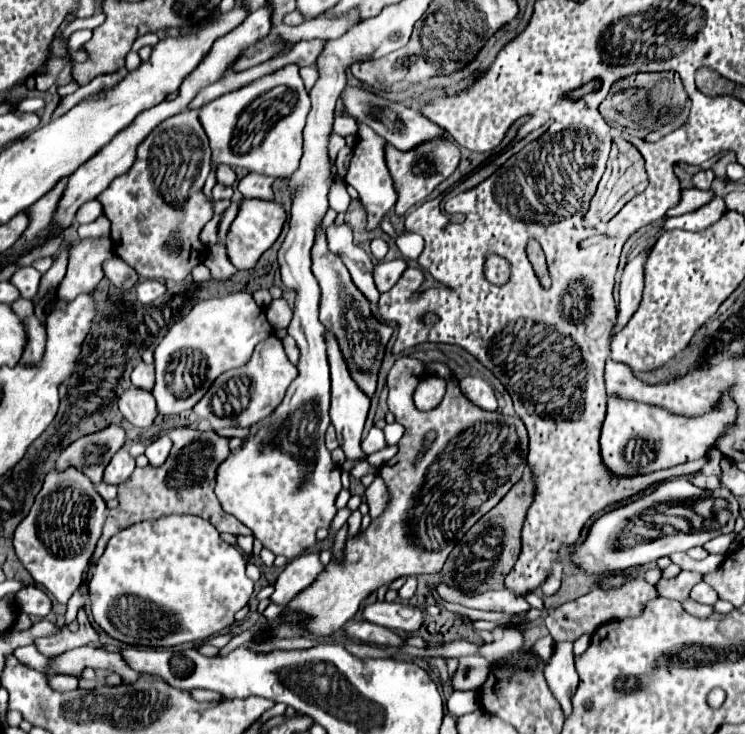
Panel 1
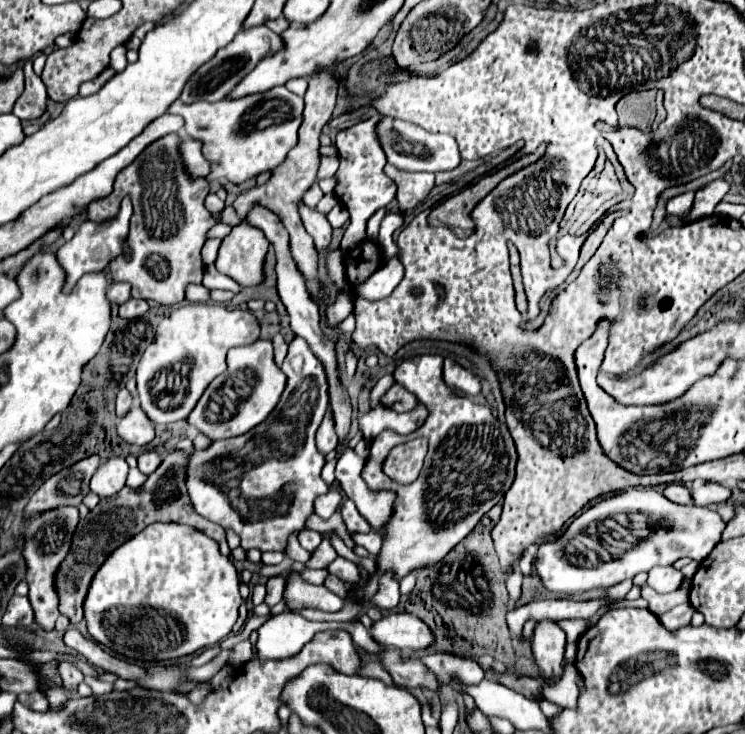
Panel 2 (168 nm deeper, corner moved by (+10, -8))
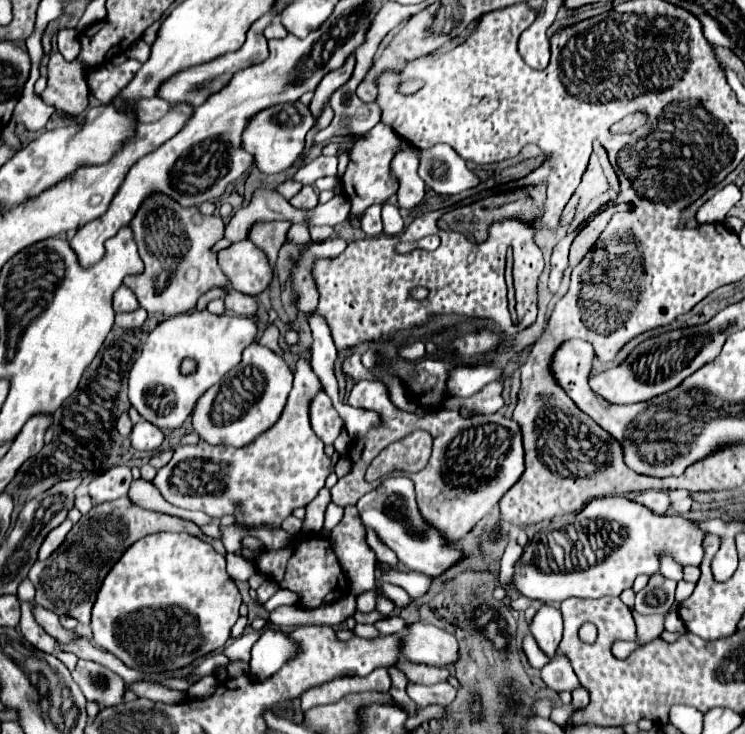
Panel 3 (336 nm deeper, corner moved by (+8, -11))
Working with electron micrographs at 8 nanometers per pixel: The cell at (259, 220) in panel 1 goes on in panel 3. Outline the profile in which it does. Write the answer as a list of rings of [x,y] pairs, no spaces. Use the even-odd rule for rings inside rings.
[[[251,241],[233,243],[229,249],[219,251],[219,267],[235,291],[251,297],[265,291],[273,279],[265,253]]]

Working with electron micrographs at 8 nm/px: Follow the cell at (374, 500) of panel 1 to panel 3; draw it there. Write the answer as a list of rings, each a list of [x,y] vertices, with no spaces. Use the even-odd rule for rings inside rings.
[[[345,507],[345,515],[331,531],[331,545],[341,561],[351,593],[361,595],[375,589],[375,553],[365,541],[365,527],[357,507]]]

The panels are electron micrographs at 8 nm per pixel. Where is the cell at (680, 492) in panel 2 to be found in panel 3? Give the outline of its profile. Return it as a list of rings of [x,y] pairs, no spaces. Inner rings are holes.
[[[645,491],[645,493],[637,493],[637,495],[629,495],[629,499],[635,499],[639,505],[643,505],[655,513],[667,513],[669,505],[671,505],[671,499],[665,491]]]

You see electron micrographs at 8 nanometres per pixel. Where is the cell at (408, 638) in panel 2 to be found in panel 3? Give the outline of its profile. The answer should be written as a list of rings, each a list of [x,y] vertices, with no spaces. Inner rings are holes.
[[[415,623],[409,625],[407,635],[403,635],[401,657],[411,663],[447,667],[459,659],[459,643],[451,633],[439,627]]]

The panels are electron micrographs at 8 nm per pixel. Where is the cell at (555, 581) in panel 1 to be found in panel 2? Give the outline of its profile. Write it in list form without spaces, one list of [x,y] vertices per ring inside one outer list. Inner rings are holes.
[[[532,544],[521,556],[519,561],[519,567],[524,575],[531,574],[535,567],[534,562],[537,558],[537,550],[539,545]]]

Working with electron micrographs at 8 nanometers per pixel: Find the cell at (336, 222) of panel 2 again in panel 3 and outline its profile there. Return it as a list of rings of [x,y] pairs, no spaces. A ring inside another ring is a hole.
[[[311,226],[309,227],[309,233],[311,240],[314,242],[321,242],[329,238],[334,232],[331,226]]]

